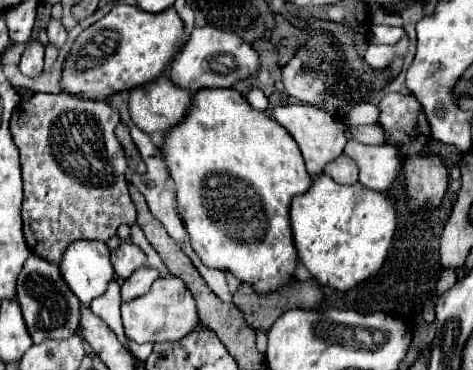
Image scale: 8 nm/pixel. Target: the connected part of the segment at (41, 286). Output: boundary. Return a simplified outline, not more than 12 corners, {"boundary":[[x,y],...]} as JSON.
{"boundary":[[36,254],[16,298],[36,344],[80,326],[80,300]]}

